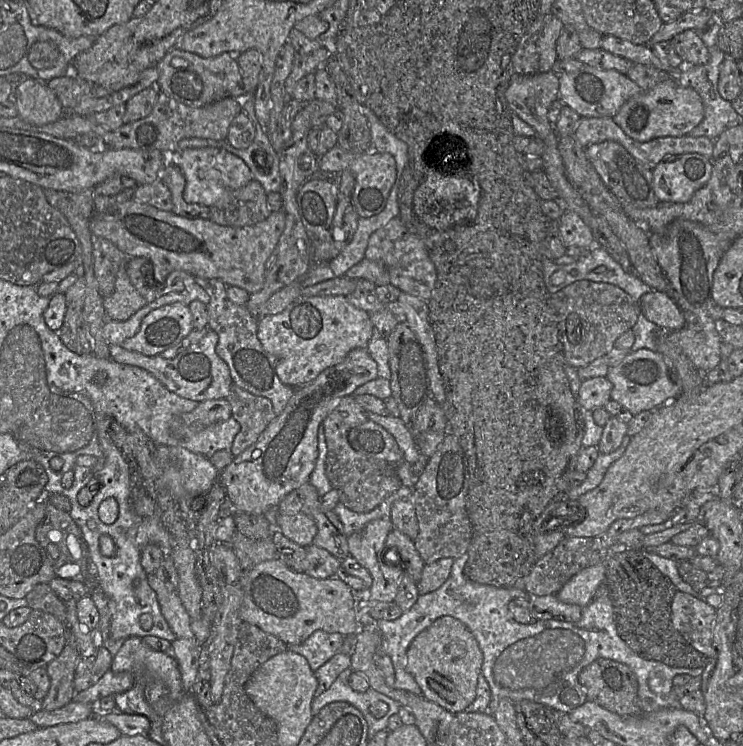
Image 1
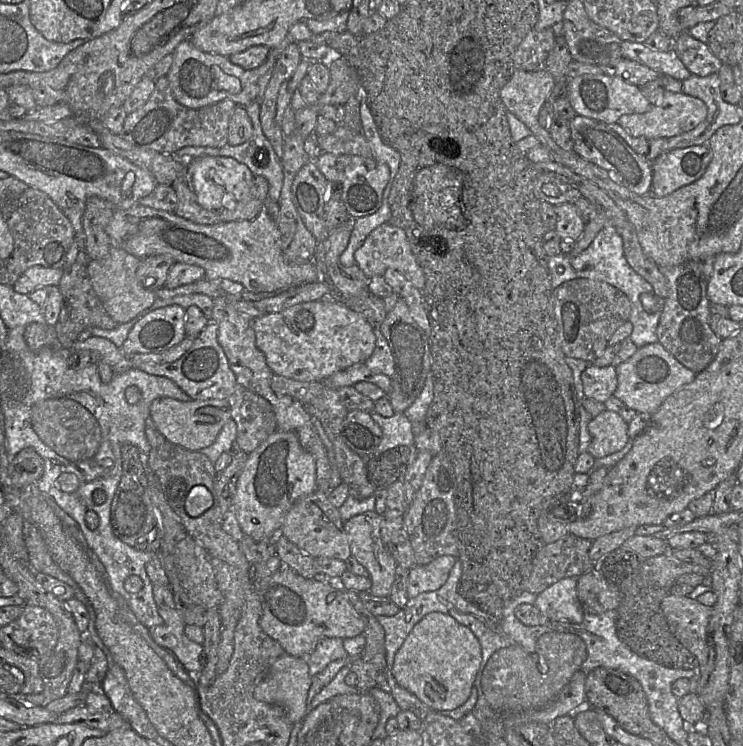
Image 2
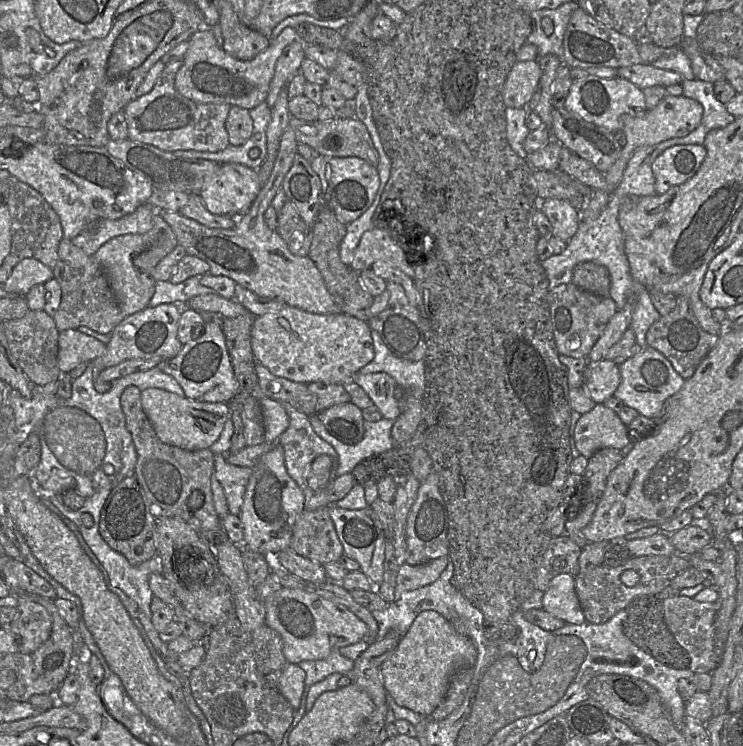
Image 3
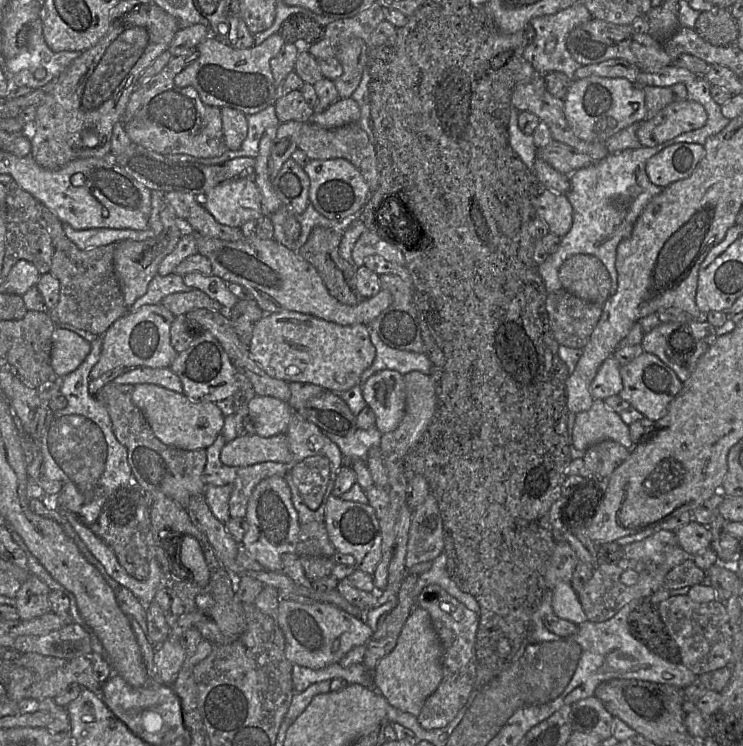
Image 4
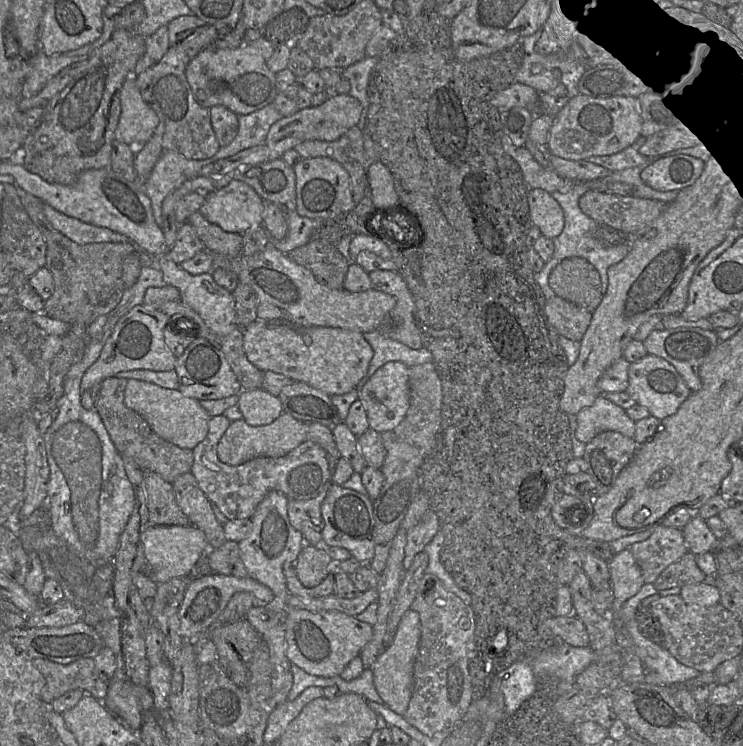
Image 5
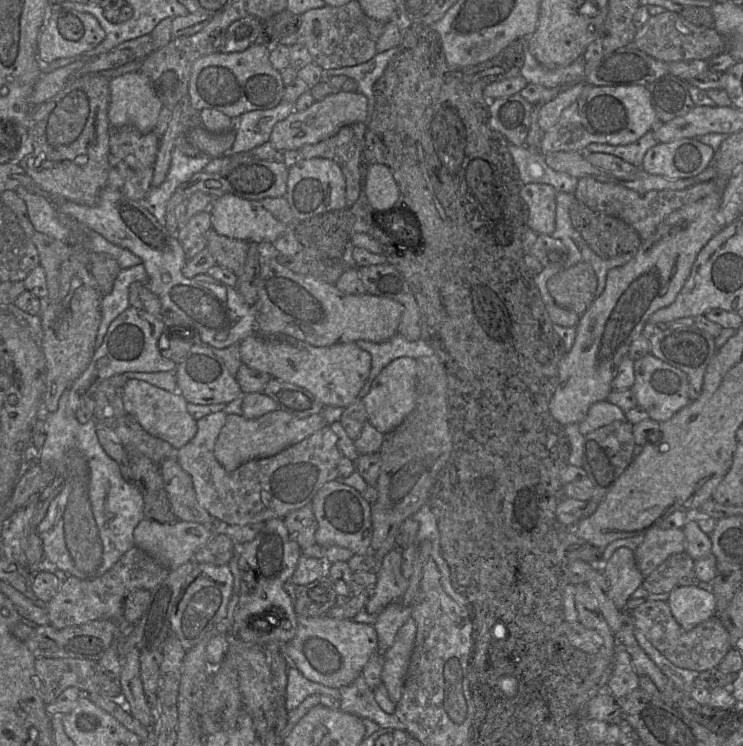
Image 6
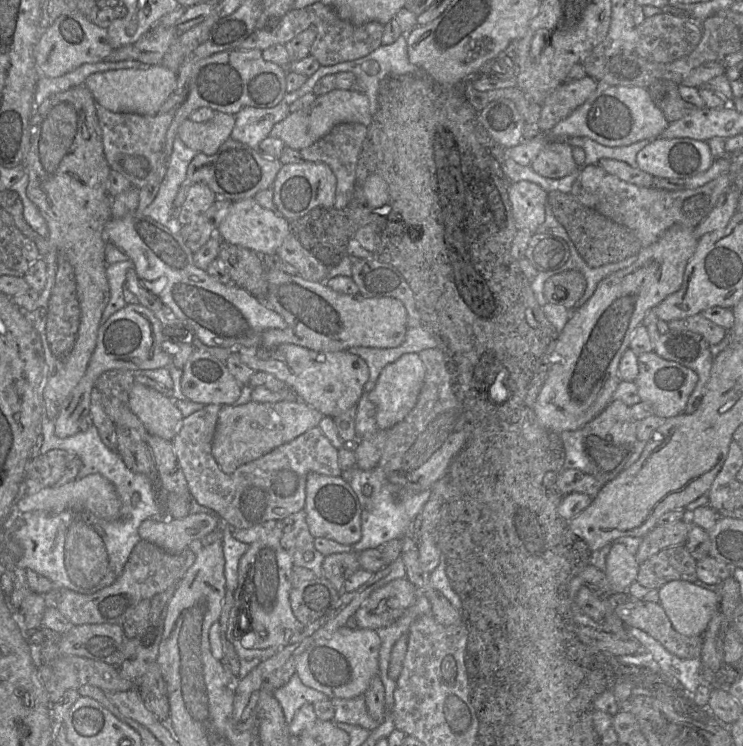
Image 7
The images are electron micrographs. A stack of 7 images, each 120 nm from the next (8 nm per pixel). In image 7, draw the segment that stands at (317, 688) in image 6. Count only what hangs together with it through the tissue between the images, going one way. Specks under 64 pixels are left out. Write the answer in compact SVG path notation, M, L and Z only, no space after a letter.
M296 673L285 685L274 689L272 693L282 708L287 725L293 719L296 711L304 704L330 700L324 693L305 686Z

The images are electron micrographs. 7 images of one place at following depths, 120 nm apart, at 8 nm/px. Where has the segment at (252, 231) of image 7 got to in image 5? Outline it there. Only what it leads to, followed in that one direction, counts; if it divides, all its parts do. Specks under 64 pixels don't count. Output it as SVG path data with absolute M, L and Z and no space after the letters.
M241 181L207 194L200 212L226 232L244 234L263 225L265 202L253 188Z

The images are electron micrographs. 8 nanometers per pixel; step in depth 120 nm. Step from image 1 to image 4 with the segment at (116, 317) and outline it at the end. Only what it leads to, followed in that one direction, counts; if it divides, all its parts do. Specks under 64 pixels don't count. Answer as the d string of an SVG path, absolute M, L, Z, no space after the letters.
M167 205L160 211L160 220L163 230L157 236L145 241L123 240L116 244L113 255L114 270L128 309L147 292L148 285L157 274L161 261L175 249L184 232L182 224Z

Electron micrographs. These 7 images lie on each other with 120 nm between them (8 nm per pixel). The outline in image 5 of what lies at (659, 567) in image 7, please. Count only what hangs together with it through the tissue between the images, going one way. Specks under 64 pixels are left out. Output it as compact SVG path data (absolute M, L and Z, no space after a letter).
M686 553L682 558L669 565L653 583L654 588L660 592L663 590L680 587L688 584L703 583L706 575L696 563L696 557L692 553Z

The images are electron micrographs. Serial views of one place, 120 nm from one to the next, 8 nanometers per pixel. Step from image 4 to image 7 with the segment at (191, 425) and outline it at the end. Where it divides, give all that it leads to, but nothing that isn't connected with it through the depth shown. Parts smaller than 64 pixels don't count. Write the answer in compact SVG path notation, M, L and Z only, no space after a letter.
M140 383L131 388L129 407L150 435L167 441L174 439L184 419L171 396Z

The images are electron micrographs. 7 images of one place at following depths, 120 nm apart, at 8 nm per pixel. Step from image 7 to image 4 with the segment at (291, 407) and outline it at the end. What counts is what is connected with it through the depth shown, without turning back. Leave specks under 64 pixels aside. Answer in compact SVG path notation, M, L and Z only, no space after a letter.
M245 432L225 443L220 458L231 467L244 467L261 462L292 463L292 454L285 433L271 437L261 437Z

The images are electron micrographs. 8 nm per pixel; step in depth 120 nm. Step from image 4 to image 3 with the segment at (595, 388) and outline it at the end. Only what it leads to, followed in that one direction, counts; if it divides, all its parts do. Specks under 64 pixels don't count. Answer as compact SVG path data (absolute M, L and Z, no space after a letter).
M603 358L588 362L583 374L582 388L596 404L614 396L619 384L619 366L613 360Z

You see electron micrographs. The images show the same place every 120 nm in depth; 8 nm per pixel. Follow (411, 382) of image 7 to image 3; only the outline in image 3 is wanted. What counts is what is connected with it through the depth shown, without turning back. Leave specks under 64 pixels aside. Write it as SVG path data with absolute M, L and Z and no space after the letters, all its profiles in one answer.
M385 372L357 373L352 377L352 381L365 390L373 404L380 410L383 418L397 419L401 413L401 403L395 396L397 383L393 377Z

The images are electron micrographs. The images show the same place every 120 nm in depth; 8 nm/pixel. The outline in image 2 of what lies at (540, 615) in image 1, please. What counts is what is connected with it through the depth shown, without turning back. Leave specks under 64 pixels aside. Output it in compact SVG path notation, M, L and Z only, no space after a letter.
M573 577L561 579L538 594L534 606L551 622L580 624L585 616Z

